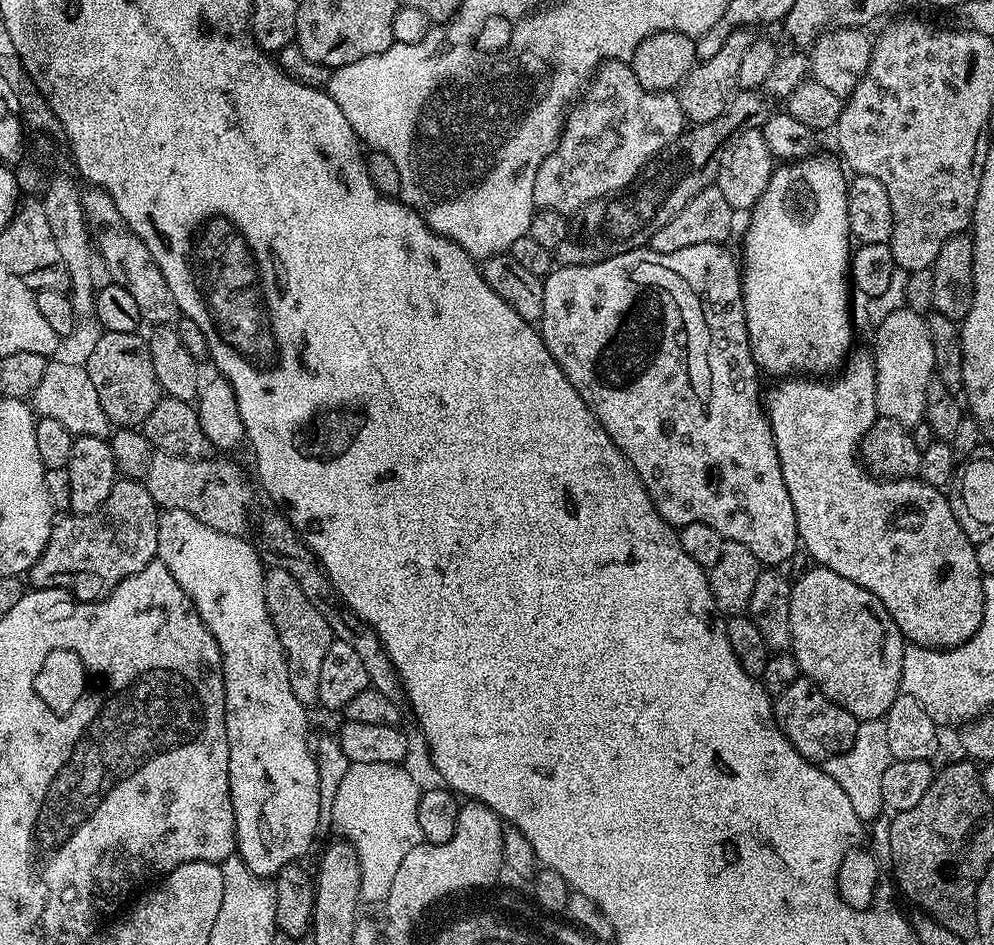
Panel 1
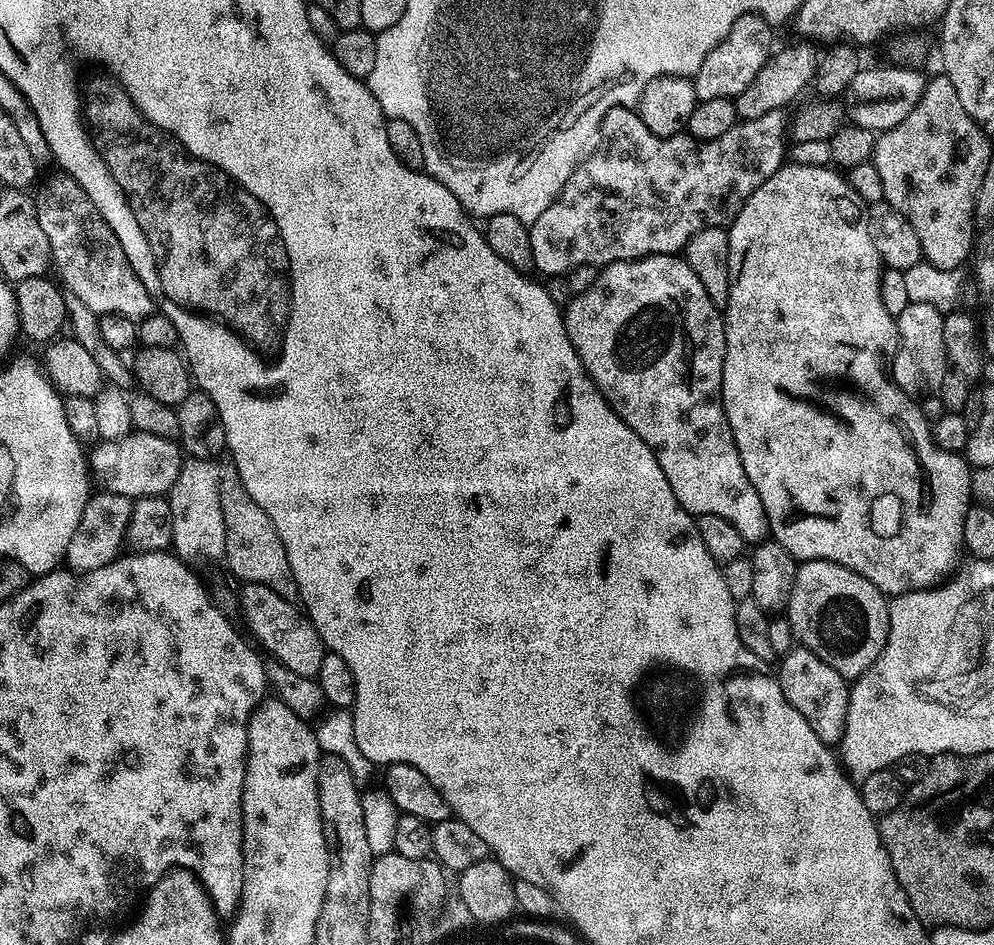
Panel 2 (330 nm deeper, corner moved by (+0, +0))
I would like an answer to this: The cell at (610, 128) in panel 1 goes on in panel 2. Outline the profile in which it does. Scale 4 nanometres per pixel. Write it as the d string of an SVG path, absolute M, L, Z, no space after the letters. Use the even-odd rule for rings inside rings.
M628 106L614 109L604 119L603 136L597 148L589 152L586 159L576 168L570 182L560 191L558 199L550 206L546 206L546 210L542 210L542 214L538 214L538 218L529 227L530 250L532 251L532 263L535 271L537 273L539 271L545 272L548 278L567 277L569 272L578 270L582 266L603 269L609 264L623 260L640 260L644 256L680 254L683 253L690 240L702 230L724 228L731 224L732 219L738 214L738 210L750 198L750 194L754 194L754 190L758 190L758 186L762 186L762 182L766 182L766 178L770 178L779 168L784 167L786 163L784 151L787 150L788 144L790 148L790 116L787 116L788 114L783 108L770 110L770 114L762 114L762 118L757 120L737 122L733 128L726 130L726 134L722 134L722 138L701 142L687 134L655 136L646 126L646 122L642 122L639 111Z

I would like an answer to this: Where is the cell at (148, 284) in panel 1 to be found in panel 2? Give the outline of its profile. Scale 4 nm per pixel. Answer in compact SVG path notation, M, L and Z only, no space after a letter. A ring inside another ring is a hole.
M59 175L50 177L44 185L41 183L34 192L38 223L46 238L50 238L52 264L59 283L100 316L122 314L139 322L152 315L152 295L142 286L138 274L134 274L122 242L118 242L102 214L98 214L94 202L86 198L86 190L72 176Z

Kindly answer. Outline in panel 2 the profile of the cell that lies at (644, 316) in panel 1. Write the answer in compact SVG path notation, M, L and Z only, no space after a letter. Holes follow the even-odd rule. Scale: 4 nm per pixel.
M679 255L671 256L644 256L640 260L623 260L607 265L601 271L600 276L595 282L595 286L590 290L573 295L571 303L564 312L564 325L570 334L570 342L574 342L574 350L578 358L583 362L584 368L588 371L588 376L596 384L606 402L650 446L658 458L658 466L662 466L662 474L666 474L666 482L670 482L670 490L674 490L674 498L687 512L691 512L693 517L702 514L718 514L718 518L726 518L730 526L736 527L738 534L742 534L745 545L755 546L761 540L769 539L768 519L766 510L762 510L762 498L758 498L758 490L746 478L746 470L742 470L742 458L738 454L738 446L734 442L734 434L728 425L728 419L724 413L724 404L720 400L720 387L722 386L722 366L724 365L724 355L726 354L726 338L724 337L724 317L721 309L710 302L706 295L706 289L702 282L698 282L698 274L690 270L688 261Z

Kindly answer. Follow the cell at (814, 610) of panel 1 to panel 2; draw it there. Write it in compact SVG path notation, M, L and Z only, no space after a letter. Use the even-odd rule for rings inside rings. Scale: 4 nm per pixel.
M806 560L797 567L786 615L799 647L809 648L822 658L822 662L826 662L826 666L834 666L845 680L854 682L874 666L878 654L882 654L886 646L886 638L890 634L889 603L889 597L880 592L874 582L862 578L862 574L854 574L854 570L829 560Z

